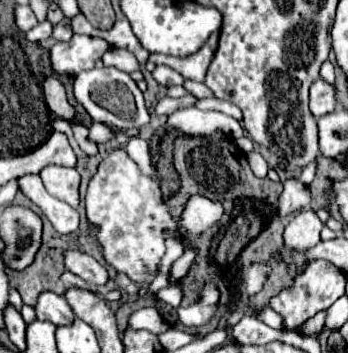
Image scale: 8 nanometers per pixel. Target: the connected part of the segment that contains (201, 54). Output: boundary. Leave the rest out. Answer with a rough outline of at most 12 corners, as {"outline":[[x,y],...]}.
{"outline":[[219,34],[189,56],[151,54],[149,62],[167,64],[183,78],[203,82]]}

